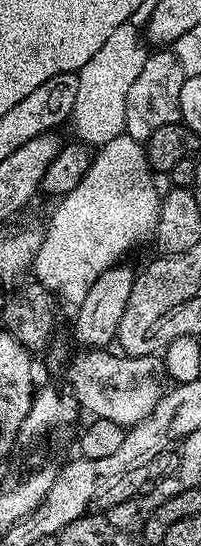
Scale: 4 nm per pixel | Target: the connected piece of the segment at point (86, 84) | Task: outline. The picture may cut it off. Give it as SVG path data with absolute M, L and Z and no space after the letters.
M130 22L116 27L104 47L92 55L88 63L78 70L76 104L71 113L70 125L83 144L101 147L121 137L126 130L127 97L133 80L148 56L139 28Z

